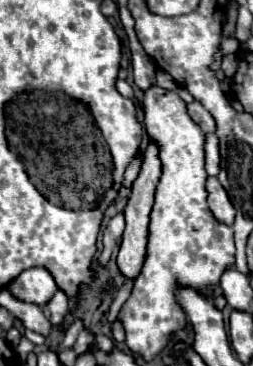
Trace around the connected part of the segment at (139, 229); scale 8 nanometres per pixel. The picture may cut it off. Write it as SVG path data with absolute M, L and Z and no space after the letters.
M149 145L145 151L145 159L141 165L141 173L133 183L133 193L127 201L127 209L125 209L125 231L123 231L123 241L121 241L121 249L117 255L117 265L119 269L125 273L125 277L137 277L141 273L143 267L143 259L145 259L145 247L147 247L147 235L149 235L149 213L153 207L153 195L155 195L155 187L161 175L161 161L157 155L157 147Z

